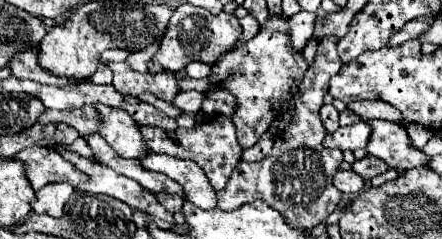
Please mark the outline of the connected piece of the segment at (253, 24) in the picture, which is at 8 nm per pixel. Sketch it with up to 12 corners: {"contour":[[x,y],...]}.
{"contour":[[253,16],[239,18],[243,28],[241,40],[235,48],[259,32],[259,24]]}

